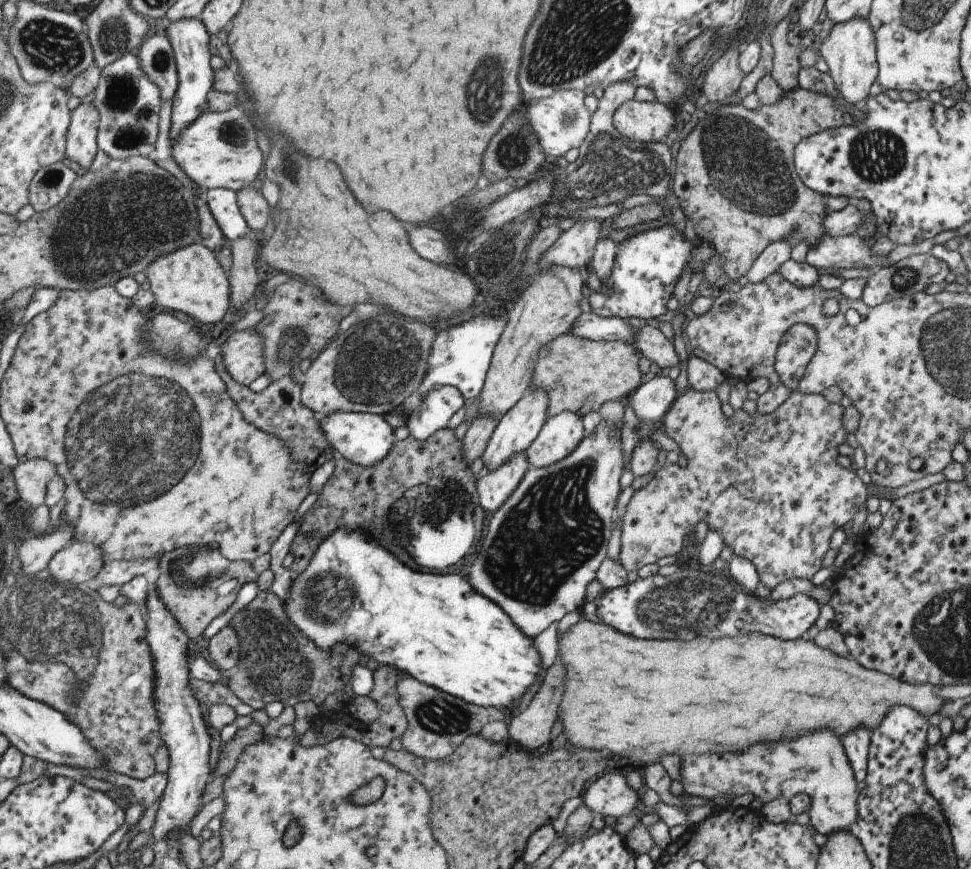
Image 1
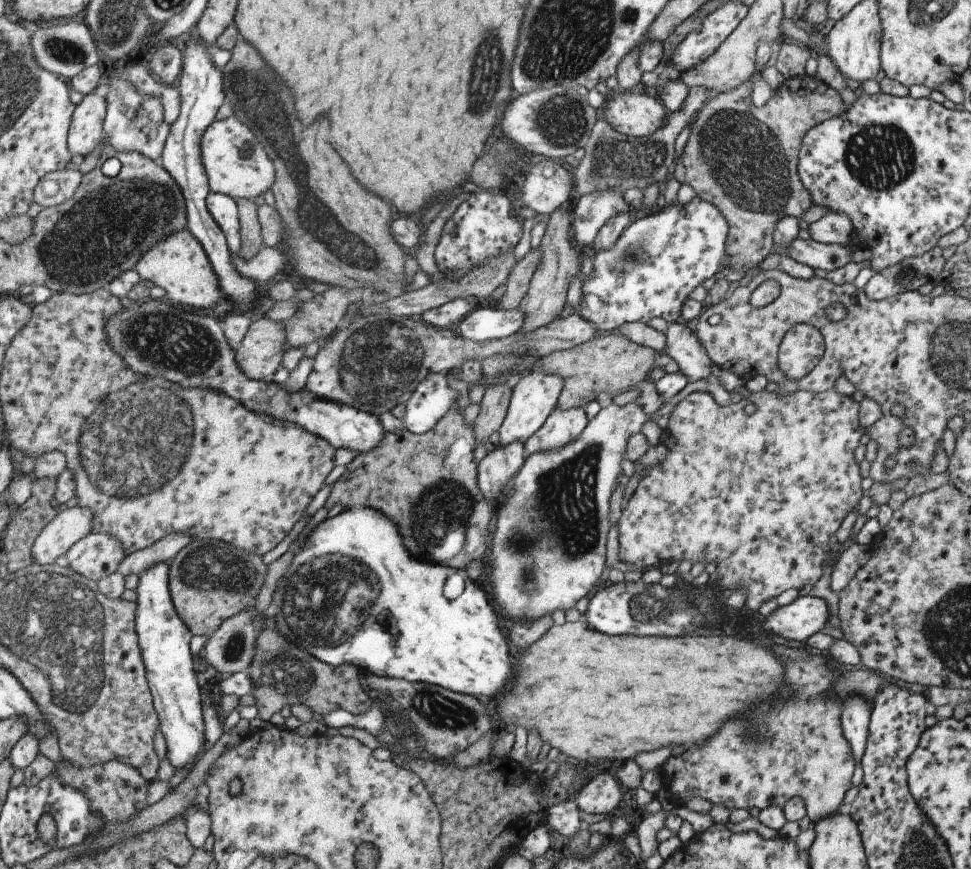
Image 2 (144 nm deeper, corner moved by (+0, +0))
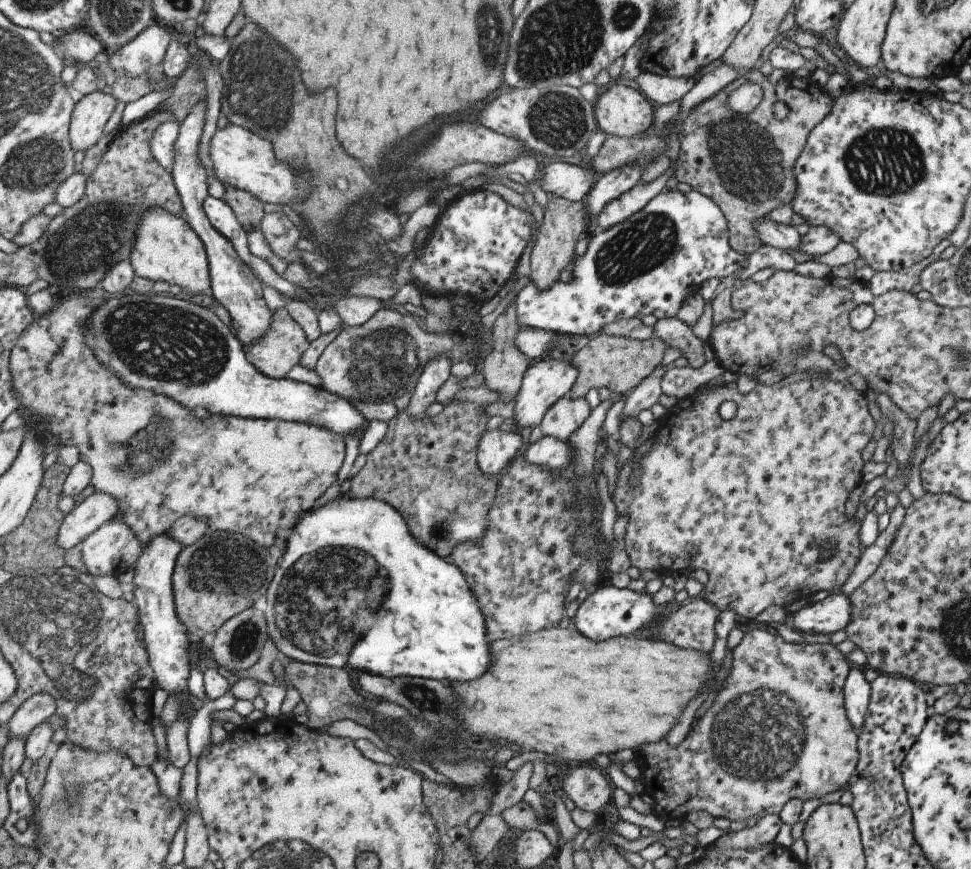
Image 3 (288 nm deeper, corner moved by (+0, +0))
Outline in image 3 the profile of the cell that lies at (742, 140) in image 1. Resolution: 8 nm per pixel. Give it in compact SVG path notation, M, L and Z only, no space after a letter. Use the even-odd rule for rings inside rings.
M749 70L745 74L745 80L761 84L761 90L763 90L761 104L751 114L729 112L725 108L727 90L721 90L721 92L713 94L709 100L703 100L701 104L697 104L683 118L681 132L679 132L681 148L679 148L679 158L675 162L673 174L675 174L677 182L685 182L693 190L705 194L725 214L727 230L729 230L729 246L739 254L753 254L763 244L753 230L753 222L765 218L771 210L775 210L781 204L791 204L795 190L797 190L793 166L807 142L809 132L831 112L833 100L827 98L827 94L819 88L819 84L813 78L801 80L801 78L787 76L785 80L771 84L759 70ZM775 102L787 104L789 116L785 120L773 118L773 104Z

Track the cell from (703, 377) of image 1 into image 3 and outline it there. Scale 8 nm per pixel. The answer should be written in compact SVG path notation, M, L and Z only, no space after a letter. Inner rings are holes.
M677 316L675 318L663 318L653 324L655 338L661 338L669 348L677 348L683 352L683 358L687 358L689 368L703 368L705 358L703 358L703 342L693 336L691 328L681 322Z

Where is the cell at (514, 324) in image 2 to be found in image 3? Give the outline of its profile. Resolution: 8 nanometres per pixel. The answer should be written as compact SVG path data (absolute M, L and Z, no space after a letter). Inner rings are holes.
M663 188L639 212L621 224L615 224L607 230L593 230L585 254L581 258L575 256L575 264L569 270L569 282L557 282L547 290L541 290L533 282L527 284L523 294L519 294L515 300L519 322L521 326L531 326L535 330L547 330L563 336L587 334L591 338L599 334L601 326L609 326L611 322L625 318L641 318L645 314L653 314L657 320L675 318L685 298L701 290L701 282L719 278L729 284L741 270L743 260L745 254L739 254L729 246L725 214L717 208L717 204L713 204L713 200L697 190L681 194L677 190Z

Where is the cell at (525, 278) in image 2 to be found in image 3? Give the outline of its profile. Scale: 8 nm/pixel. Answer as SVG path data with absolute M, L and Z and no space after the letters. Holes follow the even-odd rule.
M511 302L511 306L497 318L495 328L493 328L493 342L481 362L481 372L485 376L485 384L489 390L493 392L501 392L501 400L499 402L509 402L513 398L519 396L523 382L525 382L525 374L529 372L529 368L535 364L529 356L525 356L525 352L519 348L519 334L521 334L521 322L519 322L519 312L517 312L517 304Z

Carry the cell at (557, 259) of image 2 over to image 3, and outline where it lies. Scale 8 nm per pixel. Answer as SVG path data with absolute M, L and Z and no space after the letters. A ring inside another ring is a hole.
M547 196L549 202L545 204L545 218L539 230L533 254L531 254L531 282L537 284L541 290L547 290L555 284L559 270L563 270L571 260L575 260L575 242L585 228L585 210L581 202L571 202L561 196Z

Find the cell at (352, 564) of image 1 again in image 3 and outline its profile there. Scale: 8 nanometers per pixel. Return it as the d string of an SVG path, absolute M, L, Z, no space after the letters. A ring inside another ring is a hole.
M337 498L323 508L309 510L295 526L287 540L287 548L283 558L279 558L279 568L277 576L271 584L271 590L267 594L267 606L271 606L273 620L269 618L267 632L277 646L277 650L291 660L299 660L303 664L315 664L315 666L327 666L327 668L349 668L349 670L359 670L359 672L369 672L385 678L435 678L435 680L475 680L489 670L493 664L493 650L489 640L489 628L487 628L487 618L481 608L481 600L469 586L469 580L465 572L453 562L443 560L437 552L425 548L421 540L411 534L405 518L399 514L399 510L393 508L393 504L379 500L379 498Z

